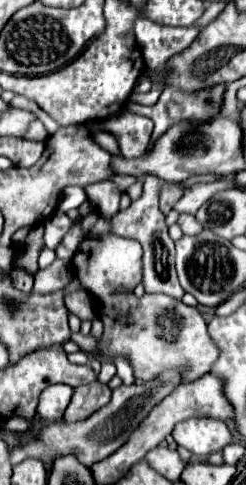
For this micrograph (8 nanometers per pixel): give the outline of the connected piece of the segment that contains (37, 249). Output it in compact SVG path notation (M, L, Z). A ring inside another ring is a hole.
M37 224L37 226L31 228L31 232L29 232L27 240L25 240L25 258L23 258L21 268L25 268L31 274L35 274L39 270L37 260L39 260L39 254L41 254L43 248L45 248L45 242L43 242L43 224Z

